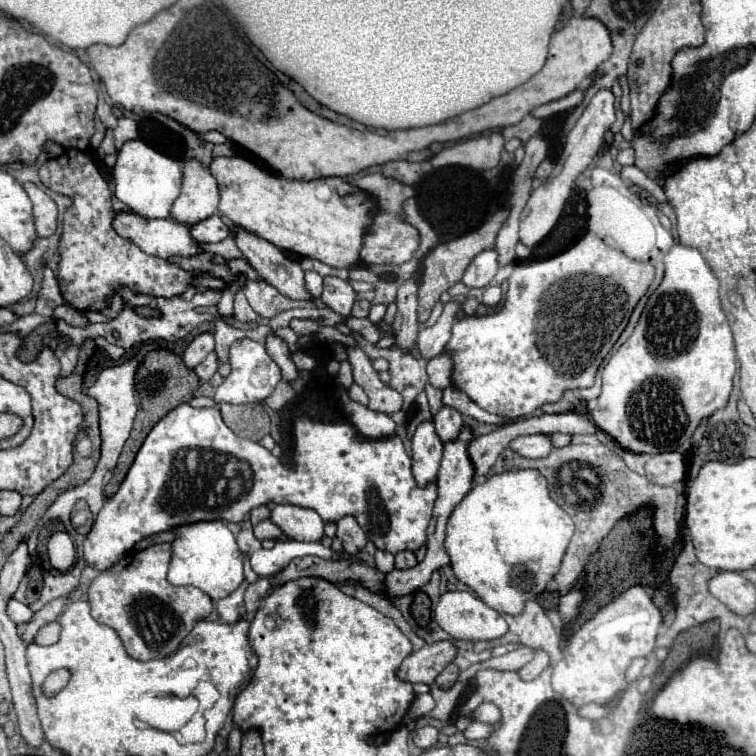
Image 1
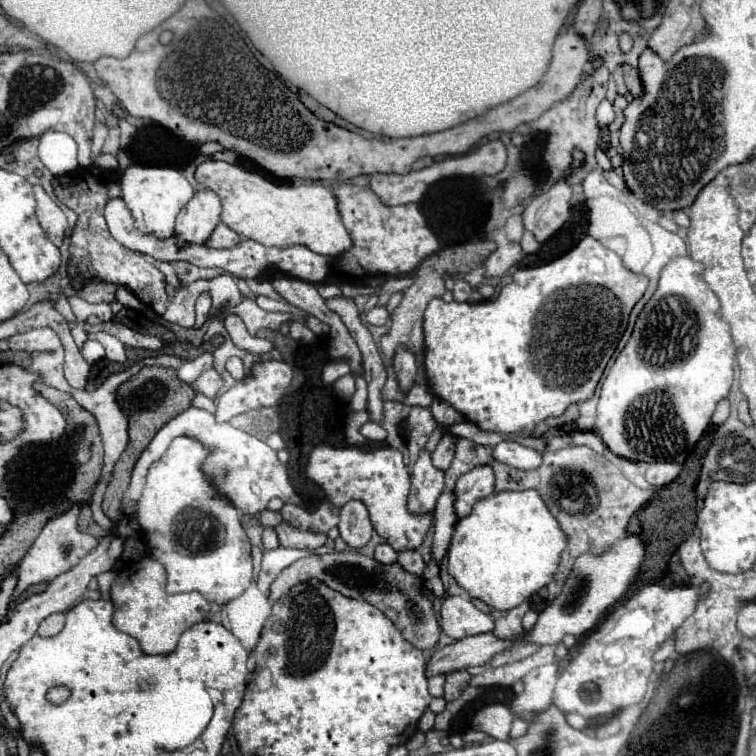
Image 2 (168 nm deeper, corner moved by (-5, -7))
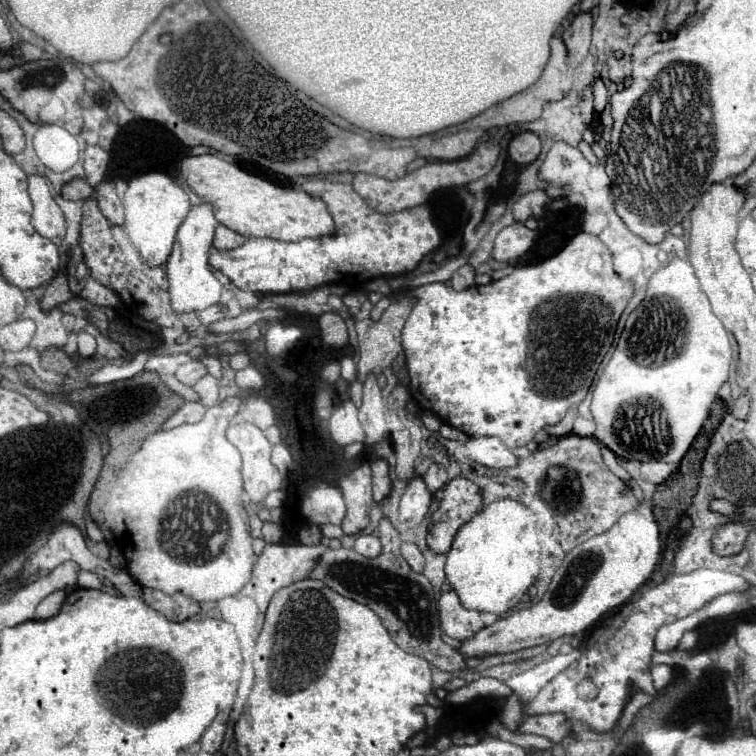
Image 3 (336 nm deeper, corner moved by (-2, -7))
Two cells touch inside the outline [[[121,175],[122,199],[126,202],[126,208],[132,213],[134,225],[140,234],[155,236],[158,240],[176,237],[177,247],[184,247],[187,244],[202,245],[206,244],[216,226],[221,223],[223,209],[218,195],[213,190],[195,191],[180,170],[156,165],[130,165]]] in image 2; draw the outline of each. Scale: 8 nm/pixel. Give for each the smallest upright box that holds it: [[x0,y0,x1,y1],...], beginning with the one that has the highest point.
[[121,165,195,240],[175,190,222,247]]

